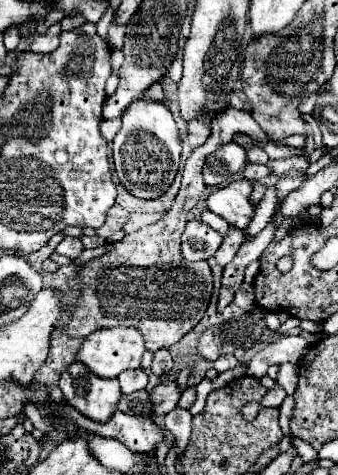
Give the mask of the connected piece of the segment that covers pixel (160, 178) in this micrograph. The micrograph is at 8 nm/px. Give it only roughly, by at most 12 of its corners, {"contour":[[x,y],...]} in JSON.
{"contour":[[140,98],[112,140],[118,180],[158,198],[178,172],[180,134],[164,102]]}

